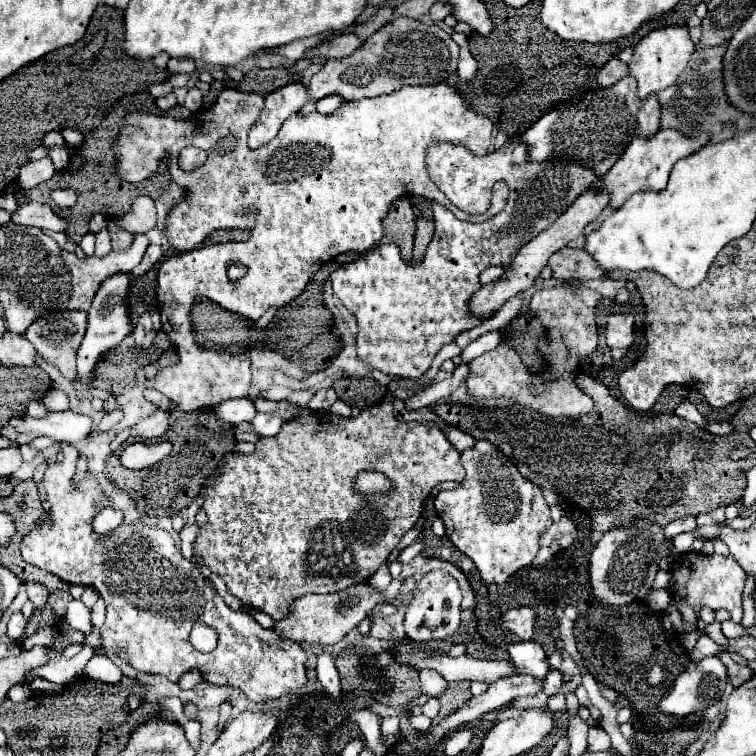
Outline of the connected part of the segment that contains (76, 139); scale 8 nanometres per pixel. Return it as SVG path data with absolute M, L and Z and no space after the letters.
M62 130L62 136L70 144L70 148L74 148L74 150L84 146L84 136L78 130Z

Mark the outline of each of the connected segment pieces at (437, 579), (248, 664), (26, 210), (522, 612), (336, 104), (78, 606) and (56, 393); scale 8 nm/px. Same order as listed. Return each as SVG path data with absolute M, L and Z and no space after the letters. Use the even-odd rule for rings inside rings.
M444 570L428 572L416 586L406 610L404 628L408 638L416 642L430 642L430 640L444 640L446 636L452 636L460 626L460 602L462 602L462 590L454 576L450 576Z
M64 446L64 458L62 462L56 462L48 466L42 488L48 494L48 502L52 508L52 524L44 524L32 532L28 532L22 538L20 550L22 558L30 564L46 572L56 574L60 580L68 584L86 584L96 588L104 602L106 602L106 622L100 628L102 636L102 648L112 658L118 648L126 650L130 656L130 662L136 670L146 674L164 674L168 680L178 682L178 678L186 672L198 670L202 674L202 680L222 686L234 686L240 688L252 702L270 702L278 700L286 694L298 694L306 684L306 664L308 654L295 642L280 642L273 630L263 628L246 612L234 612L230 610L224 600L216 594L210 580L206 580L190 560L182 556L182 552L176 546L176 540L172 534L144 526L144 524L130 524L130 526L118 526L108 536L98 536L90 528L92 516L98 512L98 508L108 506L108 500L102 494L102 488L96 484L92 476L86 476L76 488L70 484L78 452L72 446ZM194 622L202 622L218 632L218 646L212 652L198 652L190 644L190 630Z
M30 202L30 204L18 206L12 212L12 222L38 226L42 230L54 230L54 232L66 230L66 220L60 218L48 204L40 204L40 202Z
M512 608L498 618L500 626L504 630L514 632L520 640L530 640L532 638L534 620L536 620L536 612L532 608Z
M330 94L330 96L324 96L324 98L318 102L316 110L322 112L322 114L332 114L334 110L340 108L342 102L344 102L344 98L342 98L340 94Z
M70 600L64 620L66 620L72 628L82 630L84 634L90 634L90 632L92 632L92 624L90 624L90 608L86 608L80 600Z
M54 388L46 392L42 402L46 404L48 410L68 410L68 396L60 390L54 390Z

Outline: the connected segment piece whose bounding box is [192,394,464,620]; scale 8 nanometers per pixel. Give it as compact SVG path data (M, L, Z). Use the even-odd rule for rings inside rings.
M386 394L380 404L362 410L354 418L332 412L296 416L276 436L262 436L250 456L232 454L210 488L204 502L208 522L192 544L194 556L200 556L226 582L232 596L276 620L284 618L288 602L302 594L338 592L360 584L384 564L404 534L414 528L430 490L446 480L464 480L460 452L446 440L444 432L436 424L398 420L394 416L394 400L392 394ZM360 470L384 472L394 484L390 496L360 498L354 494L352 482Z

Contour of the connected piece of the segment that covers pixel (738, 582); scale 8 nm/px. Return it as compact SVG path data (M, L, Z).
M692 552L684 554L682 560L678 560L674 566L670 566L670 582L666 586L666 592L670 592L672 602L686 602L692 608L724 608L730 612L734 622L742 620L742 592L744 592L746 572L732 556L718 556L718 554L702 554Z

